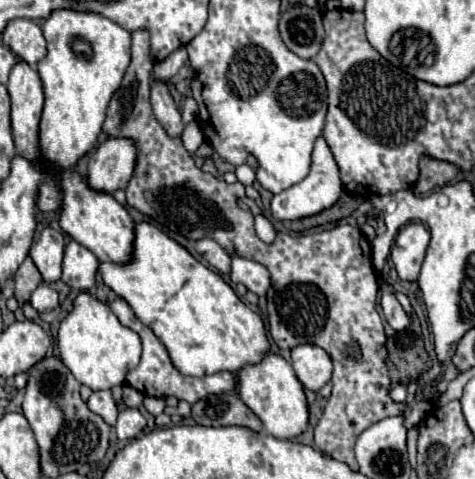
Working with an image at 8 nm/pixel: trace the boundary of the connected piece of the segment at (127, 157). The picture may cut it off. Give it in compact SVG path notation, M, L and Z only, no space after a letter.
M107 138L93 152L89 152L87 184L91 186L91 190L105 192L105 194L113 194L115 190L125 190L131 176L133 176L135 158L137 158L137 148L131 140L127 140L127 138Z

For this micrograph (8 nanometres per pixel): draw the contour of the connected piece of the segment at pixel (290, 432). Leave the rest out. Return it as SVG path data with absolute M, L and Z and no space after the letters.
M269 354L255 366L245 366L239 374L239 396L241 400L261 418L265 430L275 438L295 438L309 426L309 406L303 384L293 372L293 366L279 354Z

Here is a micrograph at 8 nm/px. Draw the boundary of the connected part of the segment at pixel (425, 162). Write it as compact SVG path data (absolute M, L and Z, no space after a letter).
M419 158L419 180L413 186L413 192L431 192L437 186L445 186L453 182L453 178L459 174L457 166L451 166L451 162L439 162L437 158Z

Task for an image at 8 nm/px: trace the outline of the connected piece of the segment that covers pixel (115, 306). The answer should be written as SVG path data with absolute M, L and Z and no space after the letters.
M115 298L113 302L107 302L107 306L113 310L113 314L119 318L119 322L127 328L131 328L133 332L139 334L141 338L141 362L137 368L133 368L127 374L127 384L137 388L143 396L157 396L157 398L167 398L167 396L175 396L179 400L185 400L189 404L195 404L197 400L209 396L209 394L223 394L223 392L231 392L235 388L235 378L229 372L219 372L213 376L203 376L203 378L195 378L195 376L183 376L175 370L175 366L171 364L171 358L165 350L165 346L157 340L157 336L151 332L151 328L147 328L143 322L139 322L139 318L135 316L135 312L131 310L131 306L127 302L123 302L123 298Z

